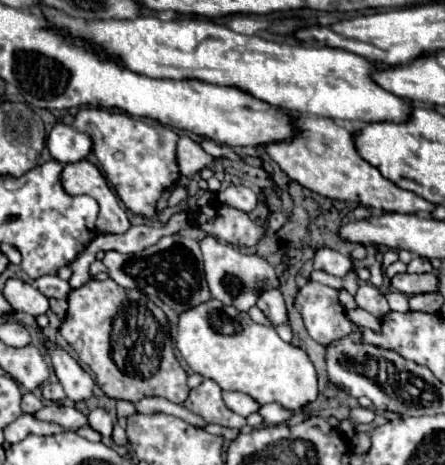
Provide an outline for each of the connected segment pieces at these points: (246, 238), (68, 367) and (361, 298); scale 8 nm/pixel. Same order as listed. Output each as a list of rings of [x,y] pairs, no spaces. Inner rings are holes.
[[[221,204],[213,206],[207,212],[199,212],[197,224],[207,234],[235,246],[253,246],[265,236],[265,230],[253,224],[245,212],[233,210],[231,206],[221,206]]]
[[[45,344],[45,346],[51,352],[51,362],[53,362],[55,374],[59,378],[67,398],[73,402],[87,400],[93,394],[93,386],[95,386],[93,378],[65,350],[61,350],[59,346],[53,346],[53,344]]]
[[[361,284],[357,288],[355,302],[357,302],[359,308],[371,312],[377,318],[383,318],[385,312],[389,312],[389,304],[387,304],[385,296],[375,286],[369,286],[369,284]]]

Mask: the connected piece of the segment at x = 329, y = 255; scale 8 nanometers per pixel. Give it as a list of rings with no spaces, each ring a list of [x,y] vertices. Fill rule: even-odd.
[[[317,248],[313,256],[313,268],[325,270],[327,274],[341,278],[353,268],[353,264],[351,264],[351,258],[343,256],[341,252],[335,252],[331,248]]]

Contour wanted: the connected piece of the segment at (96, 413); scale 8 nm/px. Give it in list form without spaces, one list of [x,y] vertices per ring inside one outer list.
[[[95,408],[89,412],[87,416],[89,420],[89,426],[93,430],[97,430],[101,436],[111,436],[111,430],[113,430],[113,422],[111,422],[111,416],[103,410],[103,408]]]

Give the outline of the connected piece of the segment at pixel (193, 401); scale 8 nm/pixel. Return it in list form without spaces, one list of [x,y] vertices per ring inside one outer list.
[[[203,380],[197,388],[189,392],[189,398],[183,402],[187,410],[201,416],[205,422],[223,424],[227,428],[243,428],[245,418],[231,412],[221,398],[221,388],[213,380]]]

